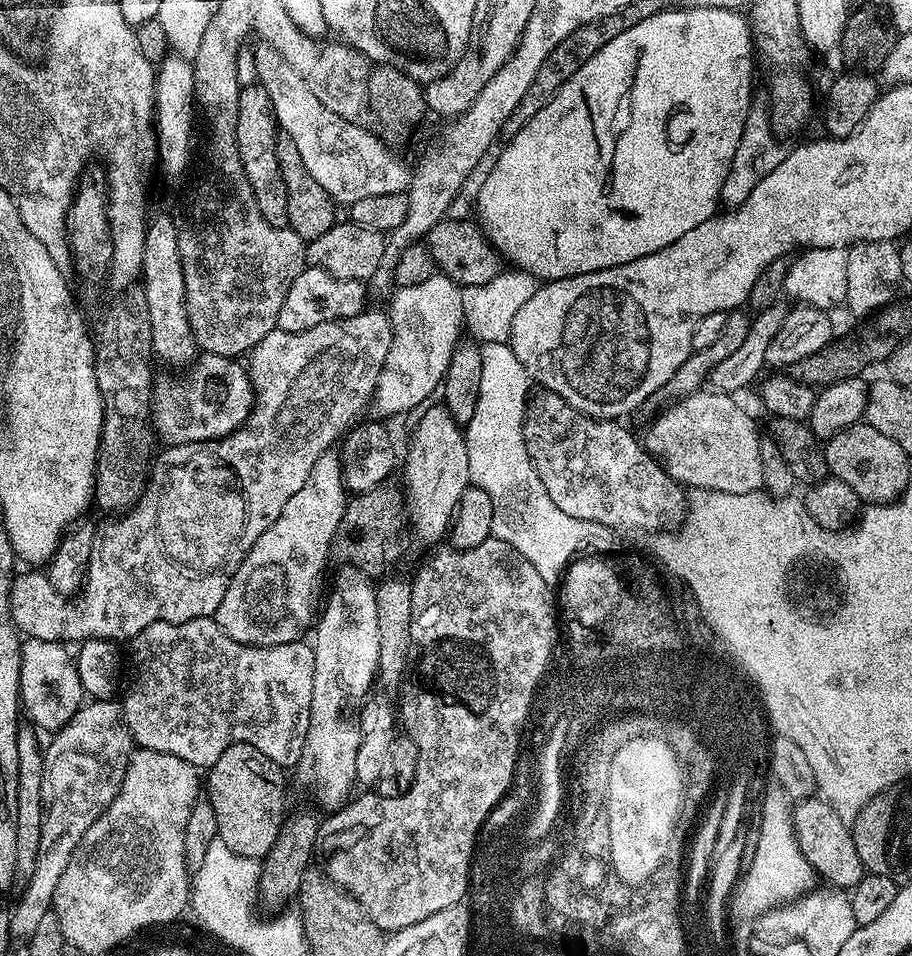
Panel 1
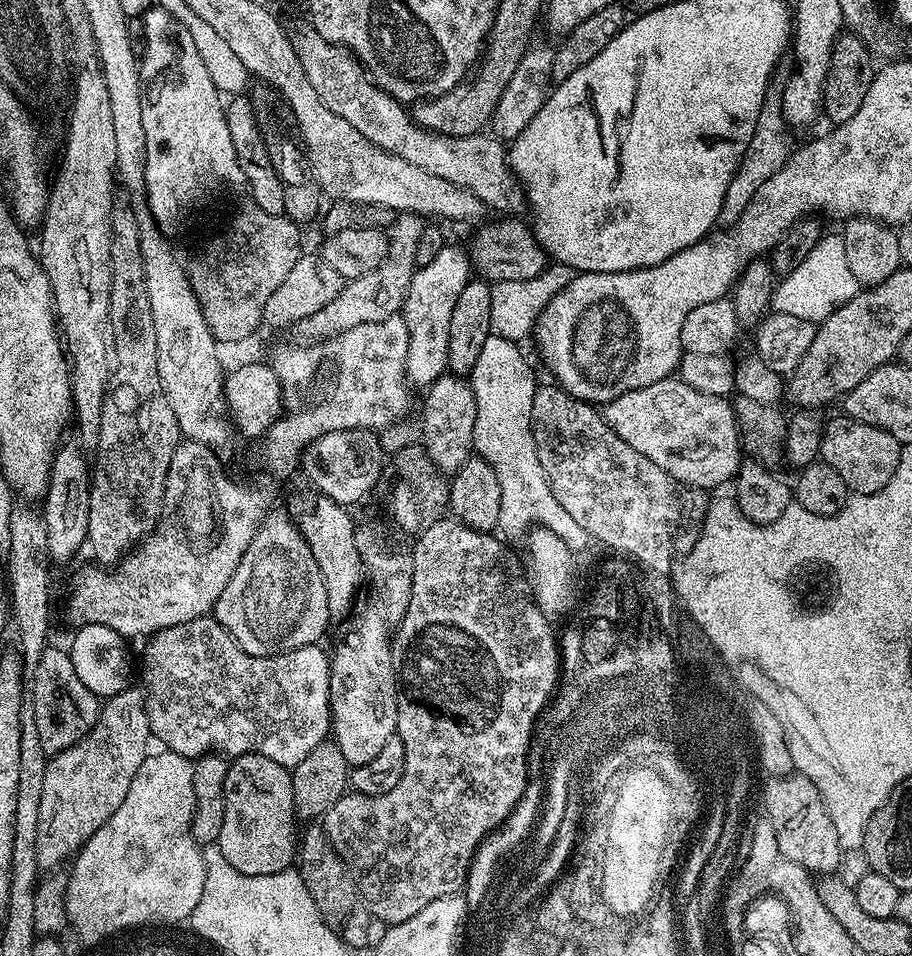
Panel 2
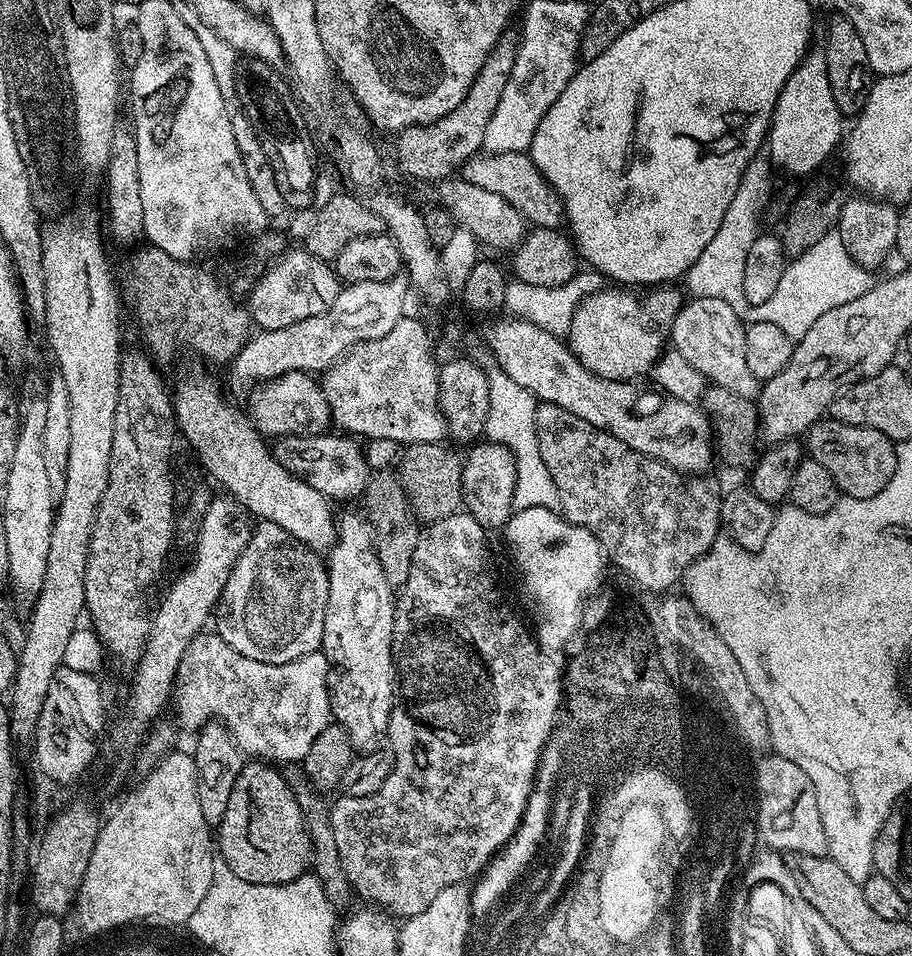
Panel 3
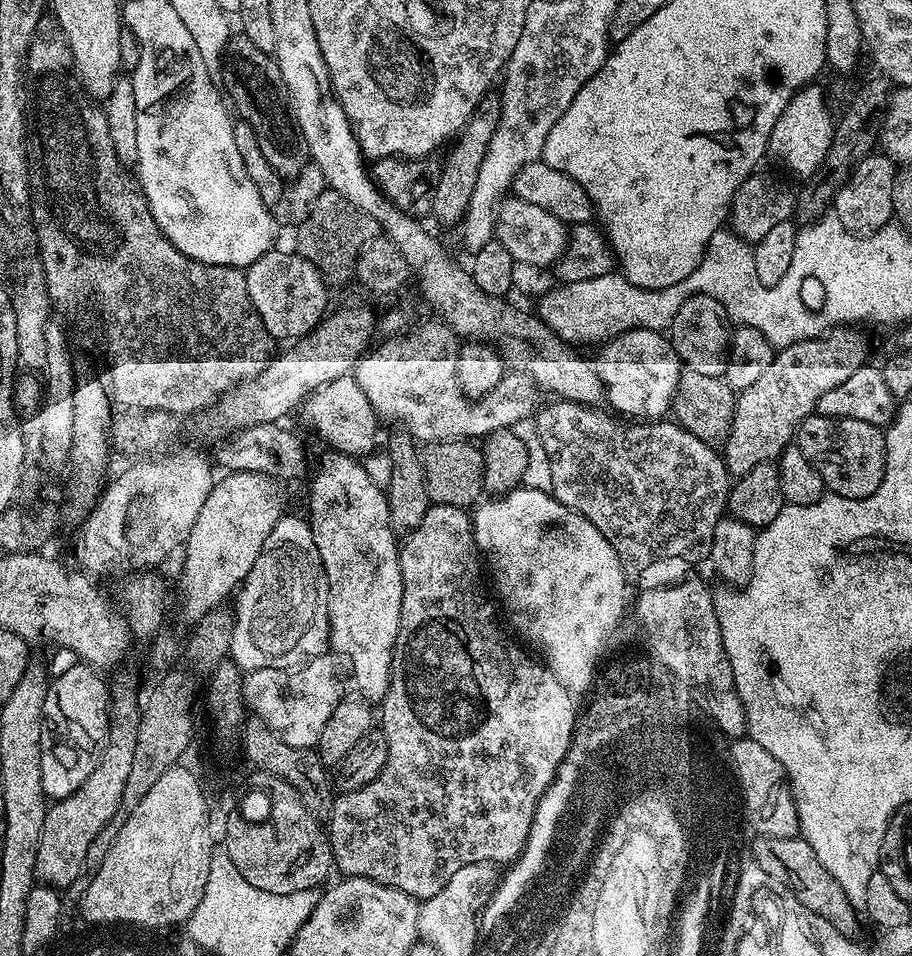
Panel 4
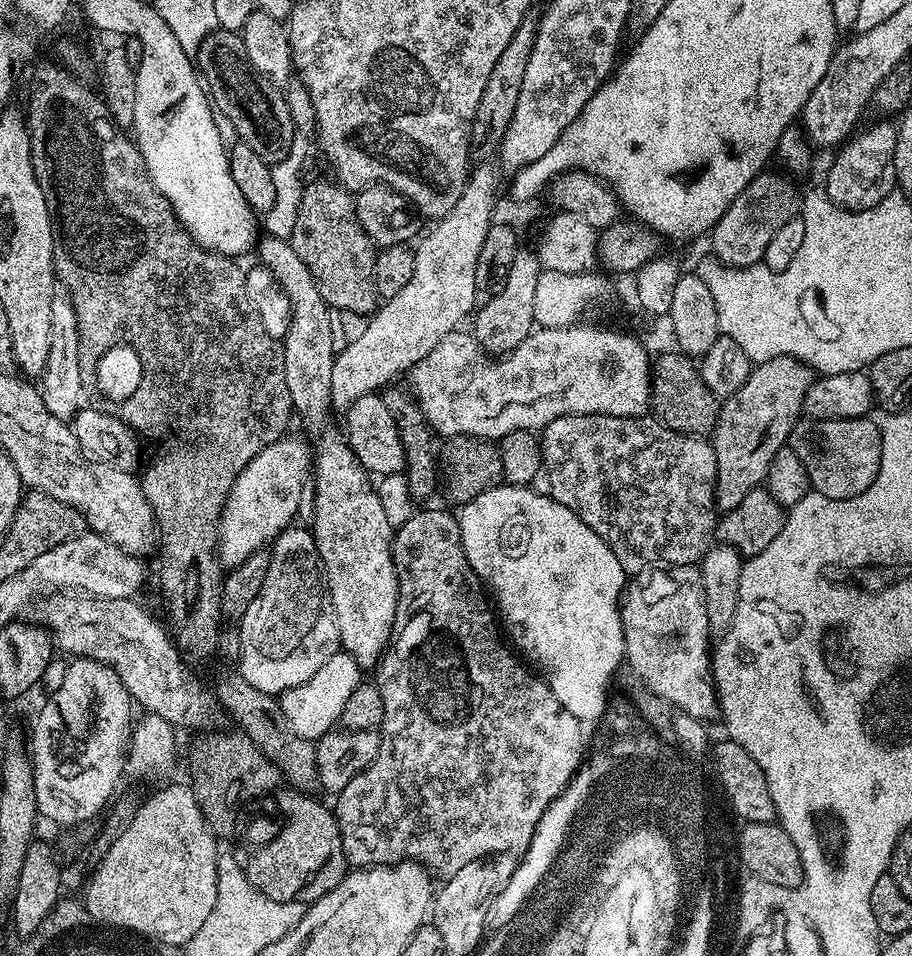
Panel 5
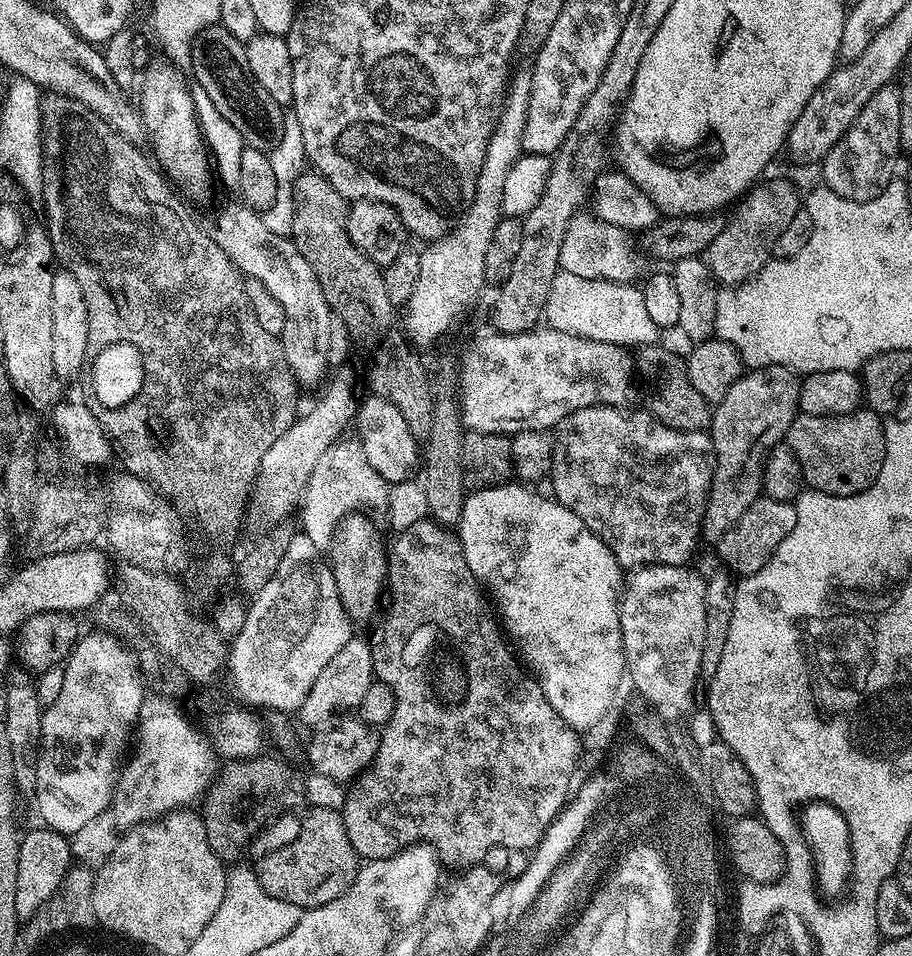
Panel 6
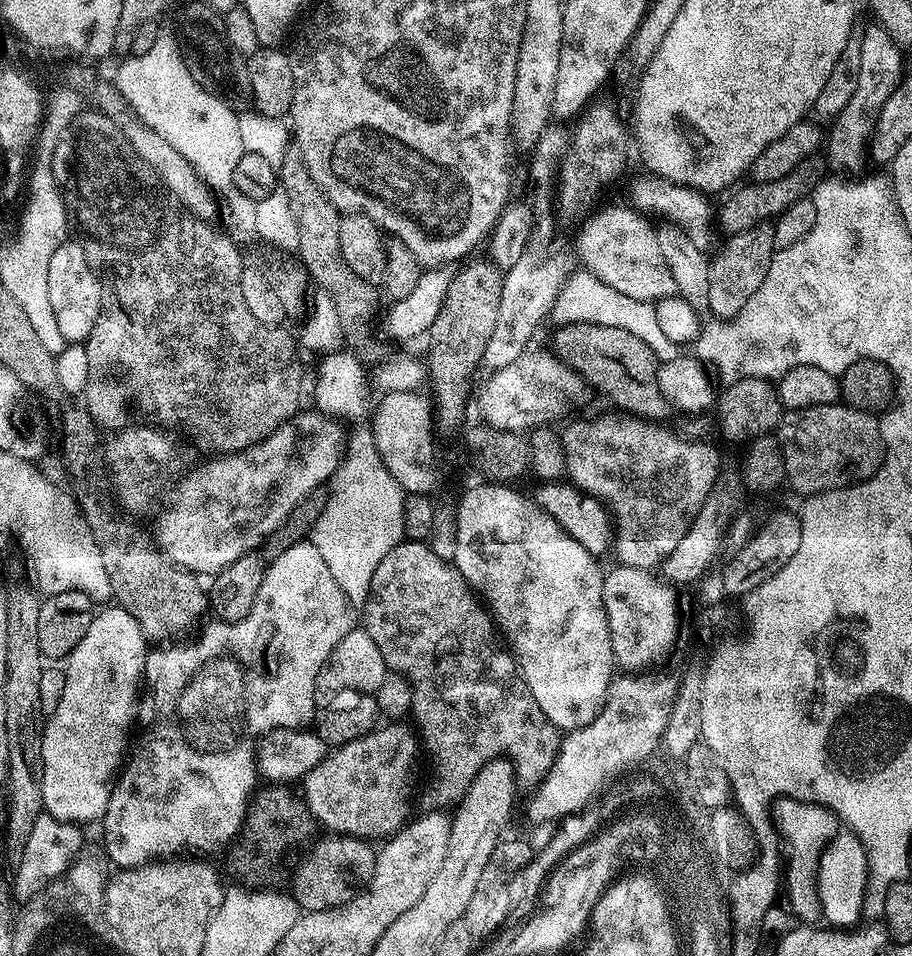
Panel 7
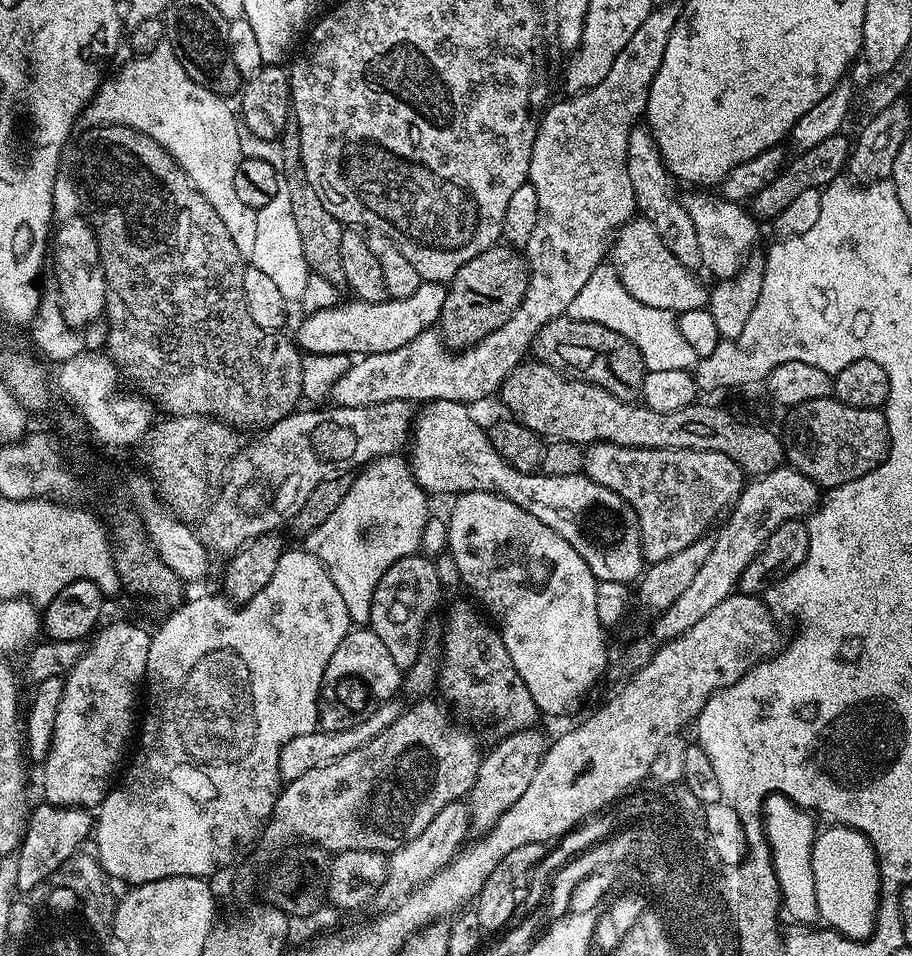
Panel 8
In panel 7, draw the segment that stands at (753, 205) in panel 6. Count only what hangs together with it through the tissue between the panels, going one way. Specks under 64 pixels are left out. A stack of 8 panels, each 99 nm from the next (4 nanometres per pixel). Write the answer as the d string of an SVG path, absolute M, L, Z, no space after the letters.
M767 222L752 227L742 234L729 237L722 250L710 262L710 291L707 295L708 309L717 319L728 319L738 314L755 290L758 290L777 251L774 242L775 225Z

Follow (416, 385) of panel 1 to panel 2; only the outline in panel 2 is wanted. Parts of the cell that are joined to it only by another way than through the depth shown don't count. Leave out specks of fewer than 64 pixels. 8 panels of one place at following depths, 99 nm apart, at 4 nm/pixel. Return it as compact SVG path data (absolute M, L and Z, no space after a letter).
M446 246L435 256L434 262L430 262L430 266L417 267L410 282L402 309L408 331L404 375L420 390L427 389L439 376L445 375L450 346L450 314L454 314L454 302L458 302L458 294L462 294L469 279L470 258L465 249L463 252L460 248Z

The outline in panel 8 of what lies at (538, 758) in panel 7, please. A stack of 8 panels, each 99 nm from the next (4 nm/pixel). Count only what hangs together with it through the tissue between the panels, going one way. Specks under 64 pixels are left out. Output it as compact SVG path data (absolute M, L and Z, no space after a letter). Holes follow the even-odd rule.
M413 554L411 556L407 556L406 558L402 558L398 562L394 562L394 566L390 566L389 568L387 568L385 570L384 573L382 573L382 575L380 576L379 582L376 584L375 588L373 588L373 590L372 590L372 605L370 606L370 610L368 611L368 614L366 617L367 623L370 625L372 632L374 634L378 634L378 638L382 638L382 643L384 643L387 646L387 649L390 650L390 654L392 656L397 657L397 658L398 657L405 658L404 656L409 655L408 657L414 658L418 655L418 650L420 648L421 640L425 633L425 624L426 624L426 621L428 620L426 618L435 610L436 604L440 600L440 594L441 593L443 594L443 592L444 592L444 587L441 585L441 583L438 580L438 574L436 573L435 566L431 559L428 559L427 556L425 556L423 554ZM466 606L456 607L448 616L448 632L446 628L446 643L444 646L443 663L439 670L438 690L447 705L464 718L490 722L498 726L499 733L520 732L522 729L535 727L540 711L526 682L514 668L514 662L506 651L499 631L477 610ZM395 616L400 621L404 622L401 630L400 630L399 626L394 622ZM399 630L400 630L401 634L405 636L405 638L404 638L404 640L400 641L396 645L395 638L396 638L396 634L399 632Z

